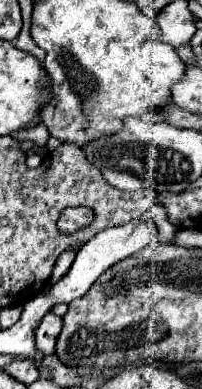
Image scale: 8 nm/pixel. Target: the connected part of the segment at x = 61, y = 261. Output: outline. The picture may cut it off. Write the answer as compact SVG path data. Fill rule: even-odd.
M71 249L71 251L65 251L65 253L61 253L61 257L57 259L57 263L55 263L55 267L53 267L53 273L51 273L51 277L49 277L49 283L57 283L61 277L65 277L67 275L67 271L69 271L69 267L73 265L73 259L75 259L75 249Z

